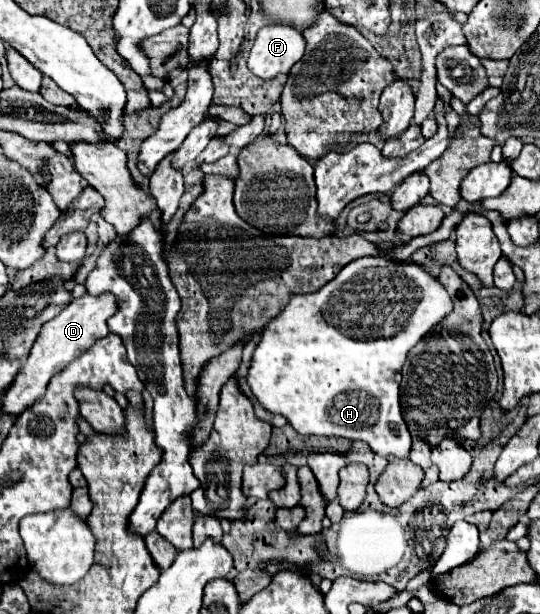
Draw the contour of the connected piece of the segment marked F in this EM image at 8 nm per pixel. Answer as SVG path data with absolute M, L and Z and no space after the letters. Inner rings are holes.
M265 26L259 30L257 40L249 54L249 70L271 80L279 74L287 74L305 52L305 40L301 32L289 26Z

